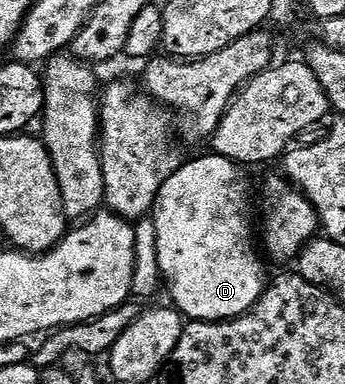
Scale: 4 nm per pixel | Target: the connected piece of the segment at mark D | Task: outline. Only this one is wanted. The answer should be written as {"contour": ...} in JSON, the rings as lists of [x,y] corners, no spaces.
{"contour":[[[208,155],[209,157],[197,157],[194,159],[194,161],[186,160],[176,171],[174,171],[173,174],[168,177],[168,179],[163,183],[163,187],[161,188],[161,193],[157,197],[157,203],[155,206],[156,213],[155,213],[155,224],[157,227],[157,258],[159,259],[159,263],[161,264],[161,276],[163,278],[164,284],[169,284],[169,293],[171,296],[173,296],[172,304],[176,306],[178,310],[186,318],[188,318],[189,321],[231,321],[235,317],[242,317],[244,313],[250,312],[252,310],[253,306],[257,304],[258,301],[261,300],[262,297],[265,296],[265,291],[267,288],[267,280],[265,281],[265,265],[263,262],[261,262],[262,254],[259,252],[257,254],[257,249],[255,246],[253,246],[253,233],[251,230],[249,230],[249,225],[247,222],[245,222],[245,217],[241,213],[245,213],[249,209],[249,177],[244,168],[242,166],[238,165],[236,161],[232,161],[231,159],[227,159],[226,157],[218,157],[216,155]]]}

